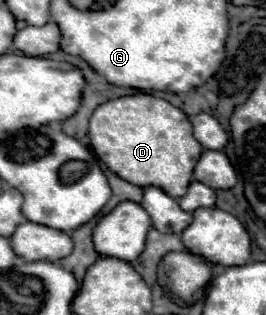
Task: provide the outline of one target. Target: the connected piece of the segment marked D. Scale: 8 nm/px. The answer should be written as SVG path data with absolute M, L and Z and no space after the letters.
M139 92L101 104L91 116L89 130L91 126L91 148L99 160L117 176L141 188L163 188L171 198L185 196L193 168L203 152L201 144L193 138L193 128L185 112L167 100Z

